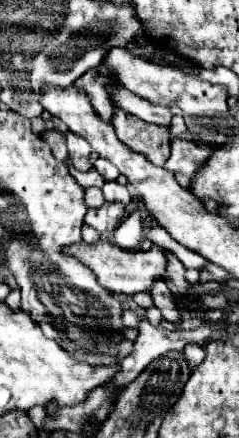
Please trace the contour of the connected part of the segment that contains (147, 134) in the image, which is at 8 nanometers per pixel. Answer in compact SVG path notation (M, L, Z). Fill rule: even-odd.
M119 108L115 110L111 122L115 126L117 136L123 138L129 148L151 158L155 166L165 164L165 160L169 158L169 128L149 124Z

